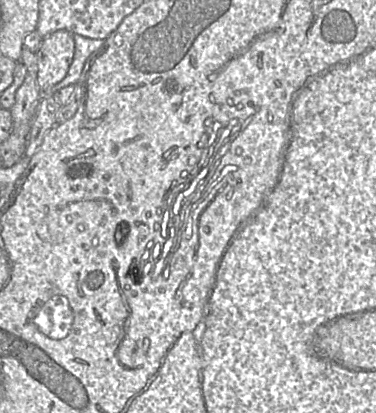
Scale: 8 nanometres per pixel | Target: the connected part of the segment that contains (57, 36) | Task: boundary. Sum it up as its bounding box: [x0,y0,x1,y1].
[35,30,74,92]

